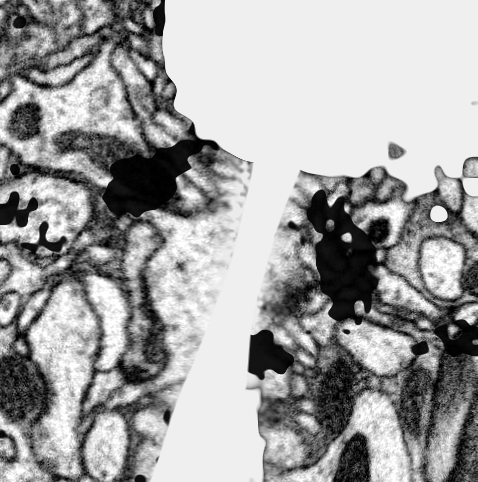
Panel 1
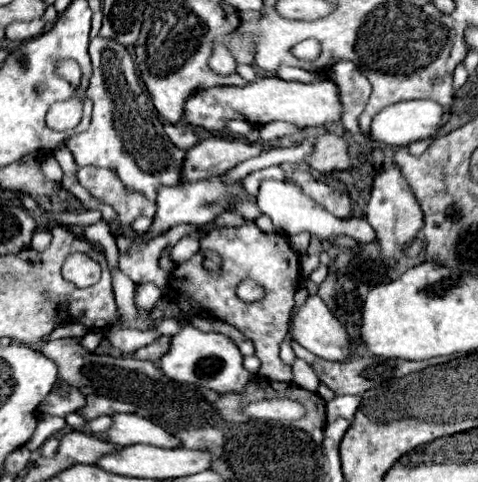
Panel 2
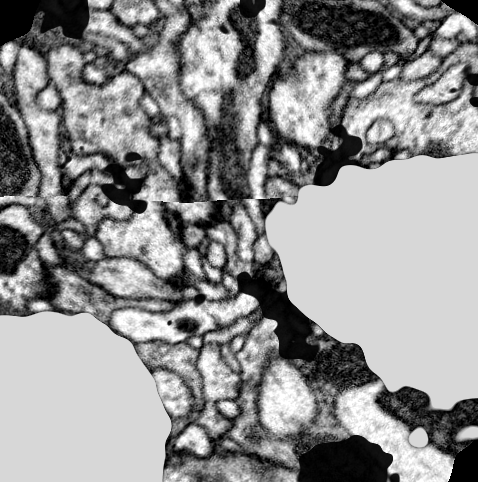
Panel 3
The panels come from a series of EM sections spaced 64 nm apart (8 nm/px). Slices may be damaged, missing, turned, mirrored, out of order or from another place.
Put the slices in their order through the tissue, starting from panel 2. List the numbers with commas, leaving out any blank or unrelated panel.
2, 1, 3

